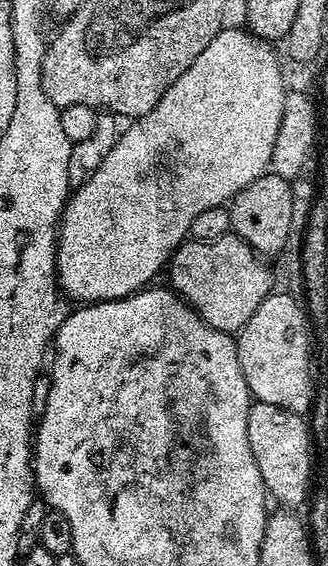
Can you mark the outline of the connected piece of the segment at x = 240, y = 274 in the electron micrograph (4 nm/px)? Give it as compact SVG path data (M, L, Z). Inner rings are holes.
M234 234L210 242L188 239L169 261L170 291L178 294L207 326L227 335L237 334L256 312L263 293L272 289L273 274L254 248Z

